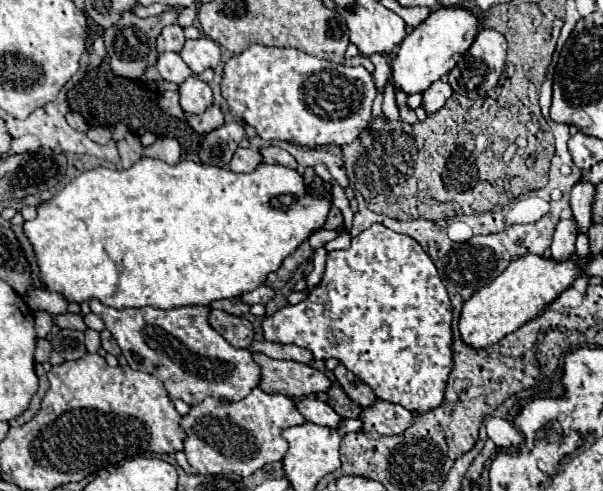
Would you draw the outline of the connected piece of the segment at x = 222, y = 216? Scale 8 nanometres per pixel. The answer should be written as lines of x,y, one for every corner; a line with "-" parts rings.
142,157
130,169
120,169
118,171
118,169
108,169
108,167
96,167
96,169
80,173
74,181
70,181
50,201
40,203
36,207
38,215
30,221
24,221
22,229
24,229
26,237
30,239
30,243
34,247
36,263
38,263
38,271
40,271
40,279
44,283
44,287
48,291
60,293
70,303
82,303
82,301
98,299
100,303
104,303
108,307
116,307
116,309
144,307
144,305
158,307
158,309
188,307
188,305
210,305
212,301
238,297
238,295
244,295
244,293
254,291
256,287
260,287
268,273
276,271
282,265
282,261
290,253
294,253
296,247
304,239
310,237
310,233
314,233
316,229
320,229
324,225
332,203
324,197
326,193
322,189
322,179
320,177
316,177
312,187
314,187
316,195
312,195
310,189
304,185
302,173
298,173
290,167
282,167
282,165
262,163
254,173
240,175
240,173
232,173
232,171
226,171
226,169
220,169
220,167
200,165
200,163
194,163
194,161
180,161
178,165
168,165
160,159

